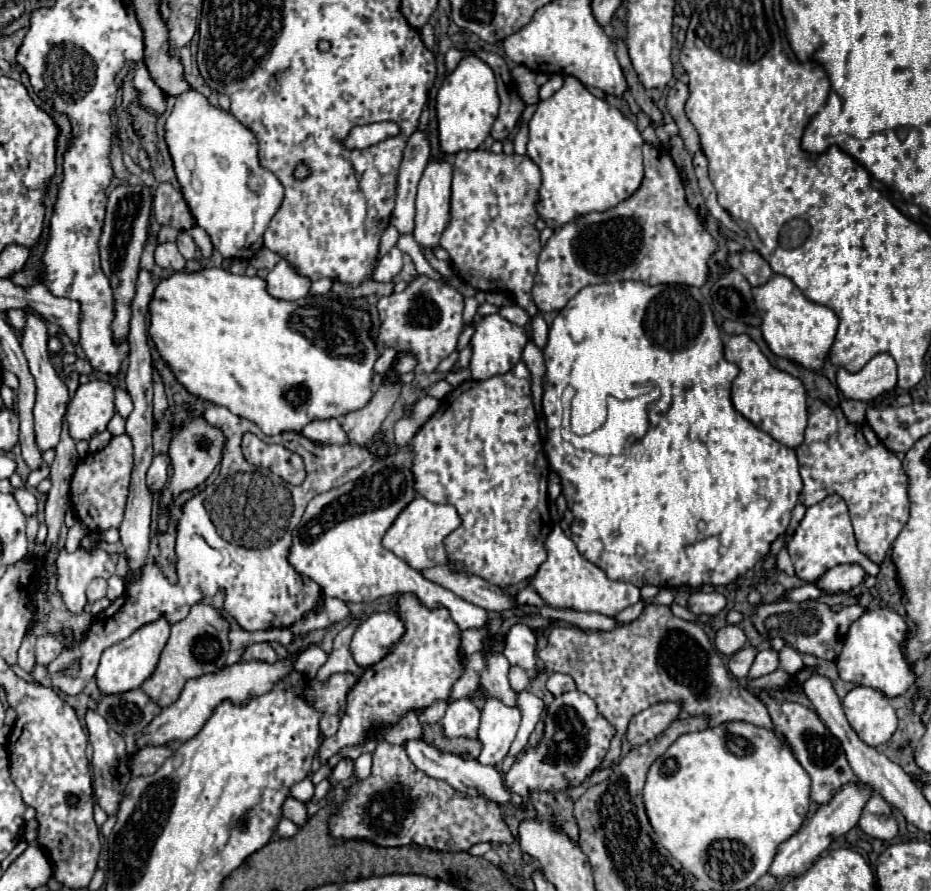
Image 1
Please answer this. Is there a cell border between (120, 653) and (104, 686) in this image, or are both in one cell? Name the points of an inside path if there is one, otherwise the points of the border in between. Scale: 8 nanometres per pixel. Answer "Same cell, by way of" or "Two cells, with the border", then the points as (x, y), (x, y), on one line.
Same cell, by way of (108, 669)

